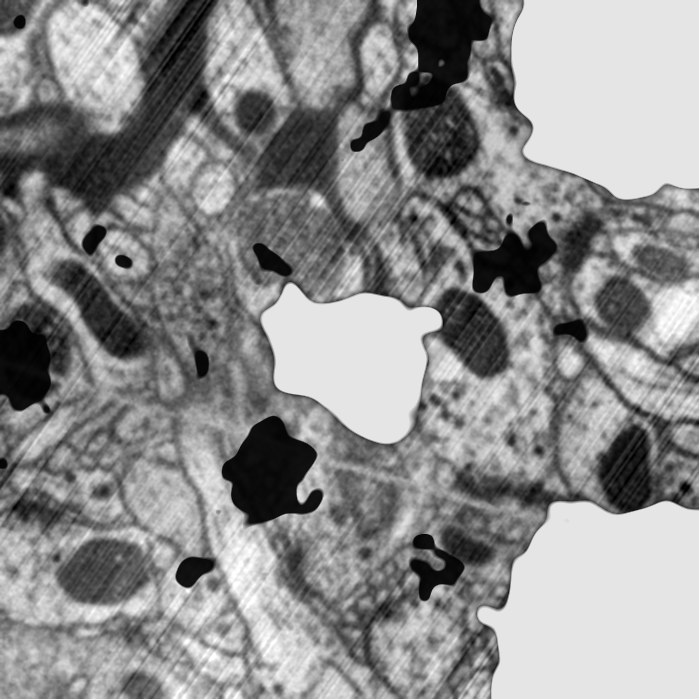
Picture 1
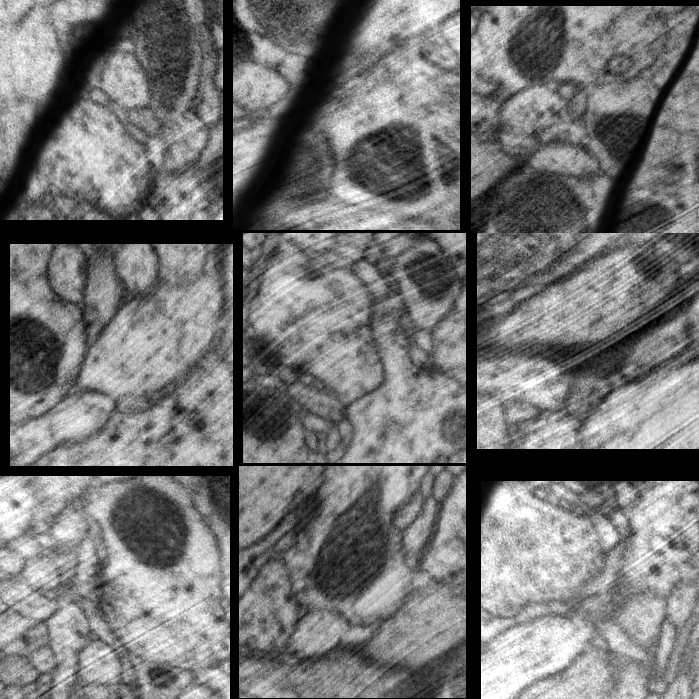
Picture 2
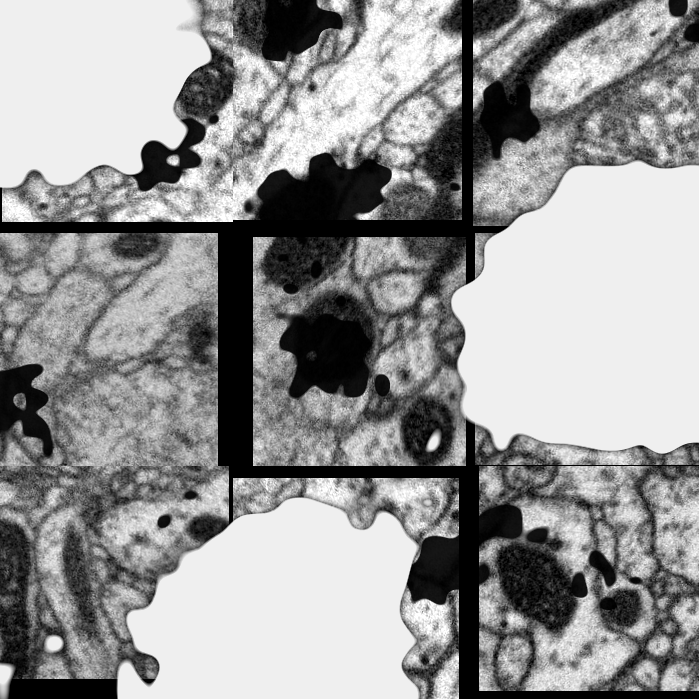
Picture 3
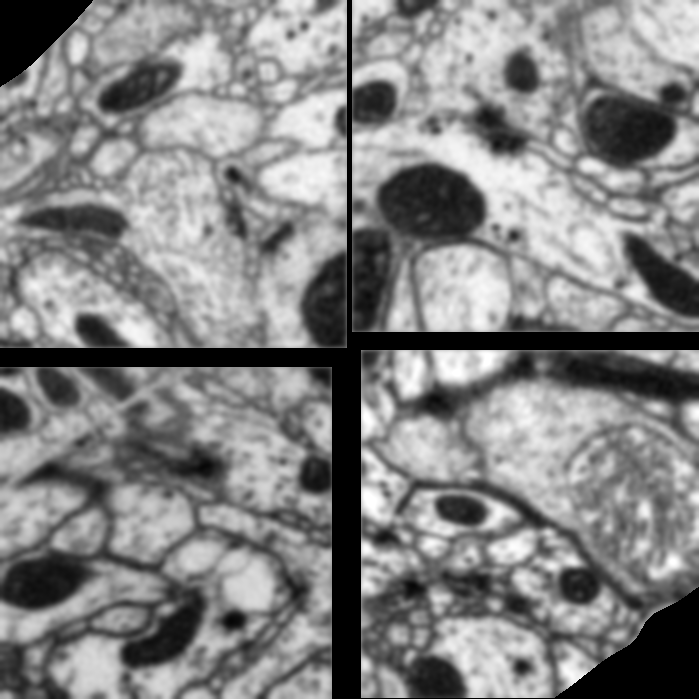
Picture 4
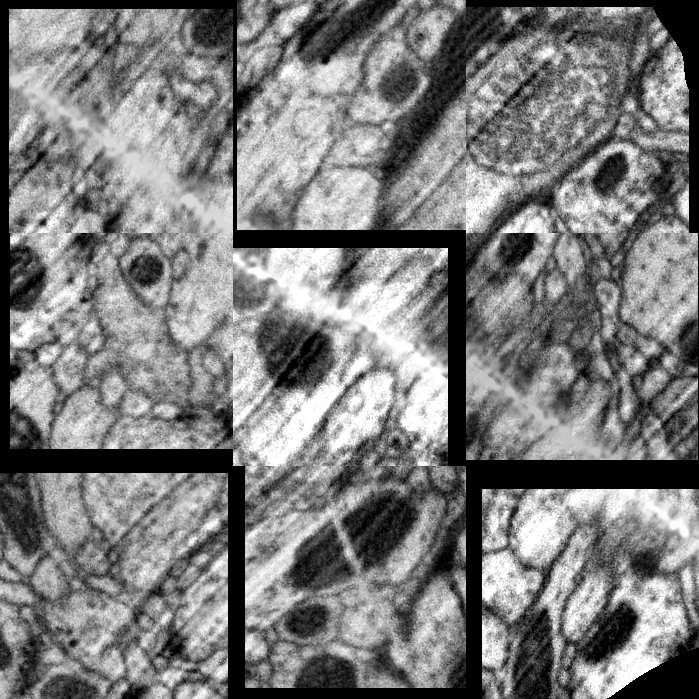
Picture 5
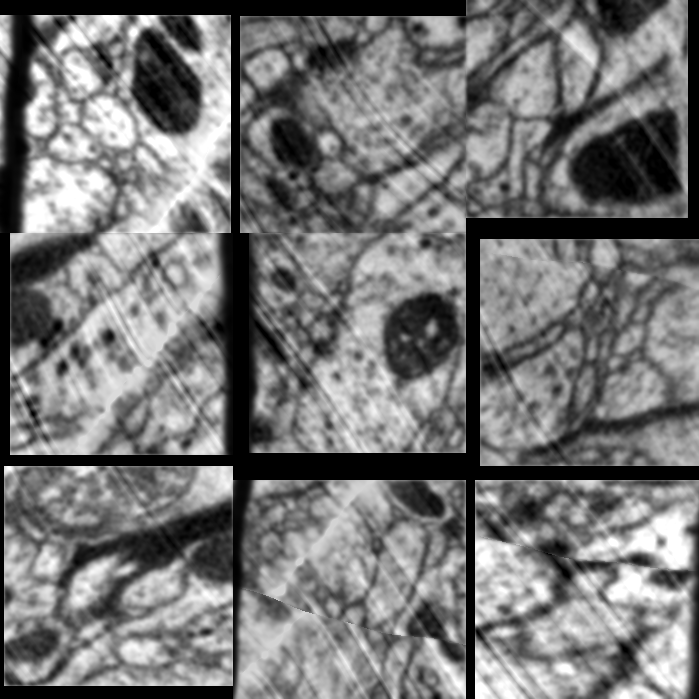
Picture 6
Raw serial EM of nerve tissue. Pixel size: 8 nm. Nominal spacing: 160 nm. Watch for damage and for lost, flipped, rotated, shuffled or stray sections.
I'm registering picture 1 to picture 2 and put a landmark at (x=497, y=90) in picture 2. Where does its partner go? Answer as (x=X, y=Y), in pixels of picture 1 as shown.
(x=429, y=267)

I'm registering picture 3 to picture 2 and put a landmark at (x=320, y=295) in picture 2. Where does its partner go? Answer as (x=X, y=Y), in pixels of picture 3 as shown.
(x=689, y=547)

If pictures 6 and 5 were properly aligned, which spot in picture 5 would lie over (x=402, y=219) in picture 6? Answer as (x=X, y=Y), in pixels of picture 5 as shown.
(x=579, y=394)

